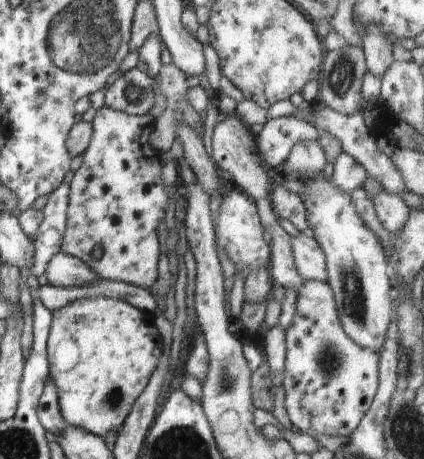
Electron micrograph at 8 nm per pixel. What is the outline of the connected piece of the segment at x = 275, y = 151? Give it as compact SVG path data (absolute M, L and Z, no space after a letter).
M293 116L267 120L262 132L256 135L260 157L267 168L282 166L296 144L316 142L317 128Z

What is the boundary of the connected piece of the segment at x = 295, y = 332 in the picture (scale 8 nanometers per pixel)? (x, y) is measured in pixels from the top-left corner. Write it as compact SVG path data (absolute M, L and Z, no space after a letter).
M306 281L302 284L297 294L296 315L292 326L285 332L285 340L284 406L293 427L314 439L318 434L348 439L367 414L376 395L379 384L379 354L356 345L346 335L338 318L332 288L320 281Z

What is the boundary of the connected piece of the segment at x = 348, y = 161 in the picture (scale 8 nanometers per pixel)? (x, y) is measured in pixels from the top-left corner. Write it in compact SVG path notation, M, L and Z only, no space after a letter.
M342 152L334 162L334 174L330 182L332 186L351 196L352 192L363 188L367 178L366 170L350 154Z

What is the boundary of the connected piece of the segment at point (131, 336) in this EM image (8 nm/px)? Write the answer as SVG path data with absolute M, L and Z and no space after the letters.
M80 298L55 313L47 339L50 376L58 390L58 407L69 426L102 438L122 428L134 402L148 386L162 358L163 338L146 321L146 311L118 298Z

